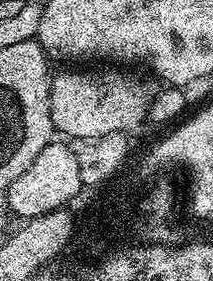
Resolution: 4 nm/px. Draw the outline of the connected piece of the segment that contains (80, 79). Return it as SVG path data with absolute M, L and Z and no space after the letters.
M105 68L109 70L65 70L62 74L54 73L51 78L51 120L53 121L54 131L58 135L64 136L69 140L76 140L78 138L98 138L99 136L107 136L111 132L119 132L120 134L126 132L134 132L141 125L146 125L149 117L149 103L151 101L151 90L148 90L139 79L133 74L124 74L124 69L121 68Z

